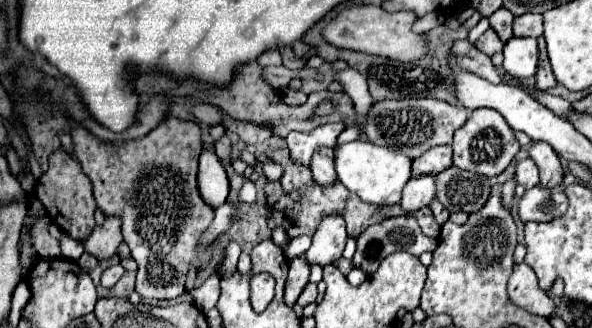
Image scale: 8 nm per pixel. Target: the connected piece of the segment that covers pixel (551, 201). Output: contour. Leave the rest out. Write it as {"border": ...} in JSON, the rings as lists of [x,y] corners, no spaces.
{"border":[[[536,185],[528,189],[518,201],[518,219],[524,223],[550,221],[564,215],[566,209],[566,195],[560,189],[546,189]]]}

